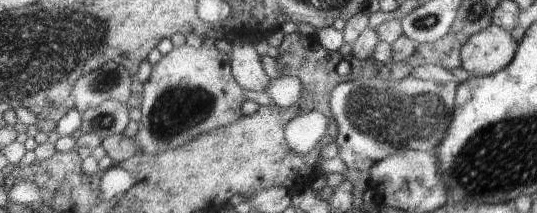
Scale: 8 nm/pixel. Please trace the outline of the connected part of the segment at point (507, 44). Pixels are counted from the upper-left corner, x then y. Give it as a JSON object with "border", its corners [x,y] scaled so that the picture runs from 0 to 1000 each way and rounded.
{"border":[[[914,117],[868,197],[860,319],[875,366],[926,347],[959,282],[966,221],[968,202],[942,131]]]}

